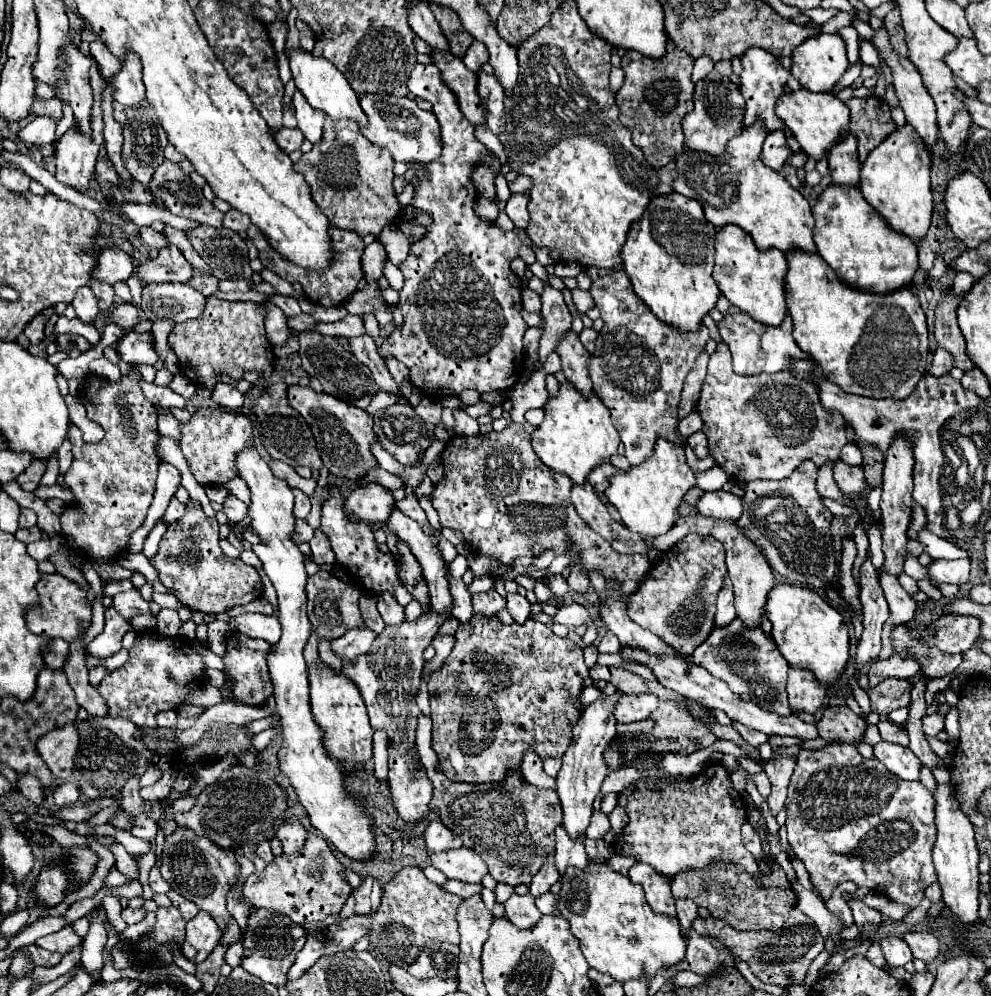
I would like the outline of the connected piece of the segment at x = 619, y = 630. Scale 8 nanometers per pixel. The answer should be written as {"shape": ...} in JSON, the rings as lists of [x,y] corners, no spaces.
{"shape":[[[608,598],[604,604],[600,604],[600,614],[602,622],[608,626],[610,632],[618,636],[622,644],[642,648],[650,654],[660,654],[660,656],[680,656],[676,654],[666,642],[660,642],[652,632],[642,630],[638,624],[634,624],[628,614],[626,614],[626,604],[622,600],[612,600]]]}

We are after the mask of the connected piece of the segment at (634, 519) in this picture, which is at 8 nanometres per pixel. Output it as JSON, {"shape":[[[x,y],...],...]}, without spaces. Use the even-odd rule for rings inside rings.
{"shape":[[[656,438],[654,454],[640,466],[630,466],[630,470],[614,474],[608,478],[610,486],[606,488],[606,498],[616,506],[624,524],[646,538],[660,536],[668,532],[676,522],[676,508],[682,502],[684,494],[696,486],[694,472],[690,470],[682,446]]]}

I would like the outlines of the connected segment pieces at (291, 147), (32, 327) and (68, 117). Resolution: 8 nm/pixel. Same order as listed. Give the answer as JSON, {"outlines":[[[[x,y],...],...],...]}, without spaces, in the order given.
{"outlines":[[[[280,128],[280,130],[276,132],[274,140],[276,140],[276,144],[278,144],[278,148],[280,148],[282,152],[290,154],[290,152],[294,152],[294,150],[298,150],[298,148],[302,146],[304,136],[302,136],[302,132],[300,132],[298,128],[294,128],[294,130],[290,130],[290,128]]],[[[35,316],[31,322],[26,326],[24,334],[30,338],[30,344],[36,345],[46,339],[44,335],[44,317]]],[[[66,102],[63,103],[62,107],[62,118],[58,122],[57,128],[56,128],[56,139],[52,143],[52,146],[54,148],[55,143],[62,137],[64,133],[72,126],[74,121],[74,114],[72,112],[72,108],[70,105]]]]}

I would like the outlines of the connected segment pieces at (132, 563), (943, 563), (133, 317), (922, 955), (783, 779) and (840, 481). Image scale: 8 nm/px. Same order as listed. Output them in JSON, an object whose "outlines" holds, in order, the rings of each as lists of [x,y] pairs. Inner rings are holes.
{"outlines":[[[[126,552],[123,556],[119,557],[117,561],[126,569],[142,572],[148,582],[154,580],[154,566],[150,566],[149,560],[142,552],[135,554]]],[[[934,560],[930,566],[930,576],[936,582],[950,582],[950,584],[966,584],[970,576],[970,560]]],[[[116,304],[114,308],[112,308],[112,312],[110,312],[110,316],[112,316],[112,322],[114,324],[118,324],[118,326],[124,326],[126,330],[130,330],[136,322],[138,322],[138,312],[136,312],[136,308],[132,306],[132,304]]],[[[906,932],[902,938],[910,946],[914,958],[930,962],[938,956],[940,940],[934,934],[930,934],[930,932]]],[[[776,750],[772,752],[770,760],[764,762],[764,772],[768,774],[768,778],[772,782],[772,792],[768,796],[768,804],[770,804],[772,814],[778,814],[784,806],[786,790],[788,790],[788,782],[790,782],[794,766],[796,766],[796,756],[780,754]]],[[[842,460],[834,462],[834,480],[846,494],[858,494],[866,488],[862,466],[848,466]]]]}

